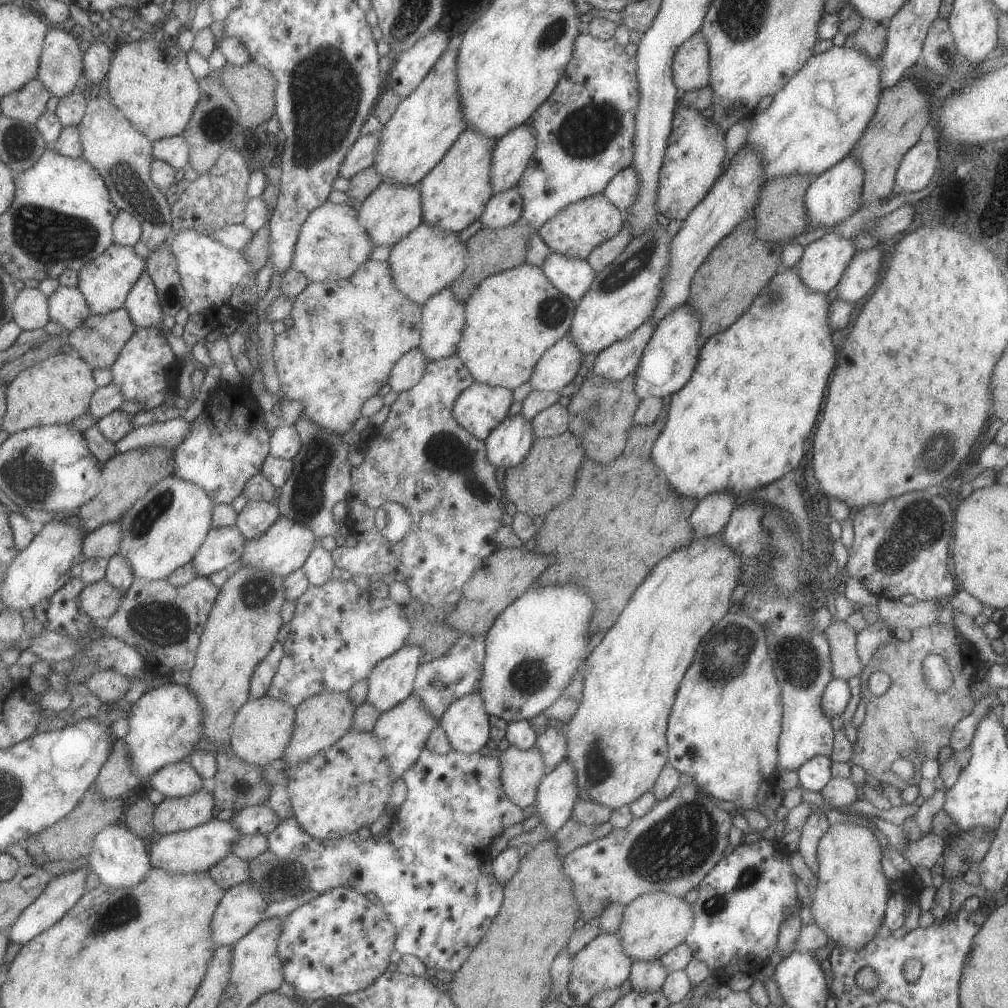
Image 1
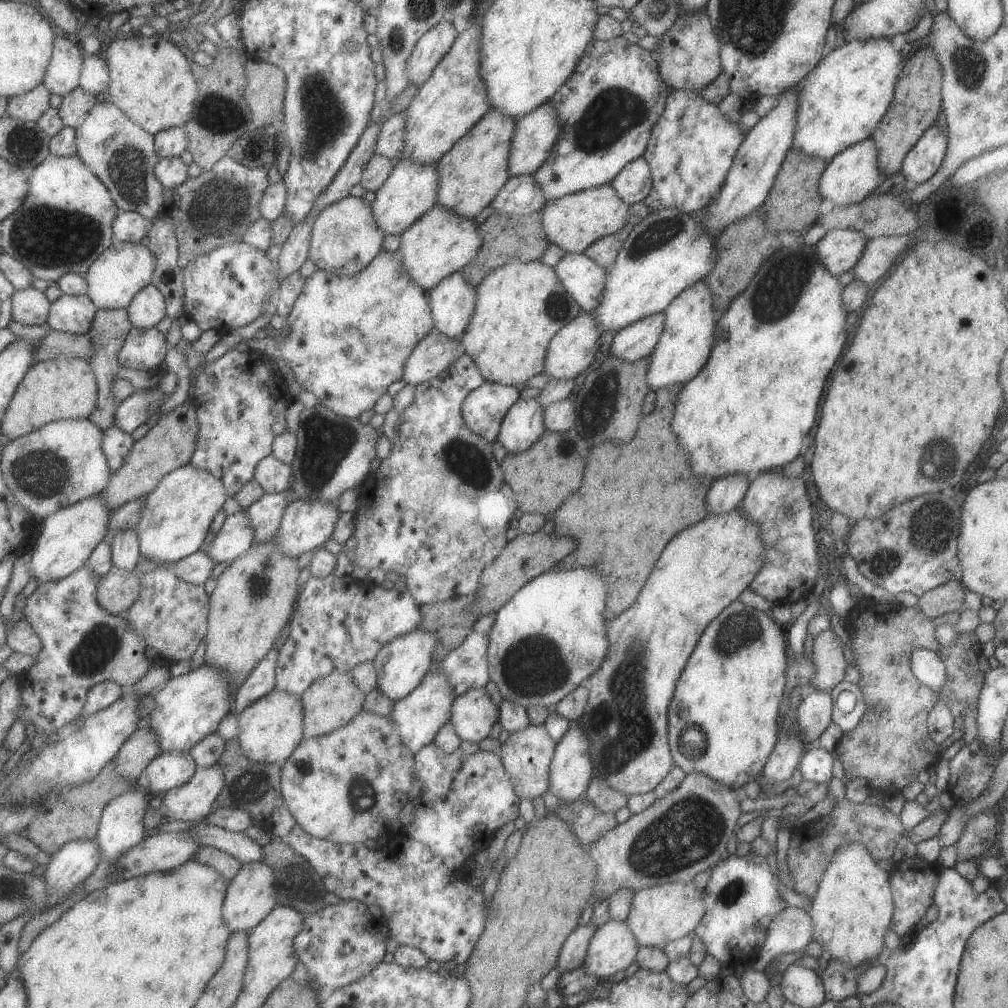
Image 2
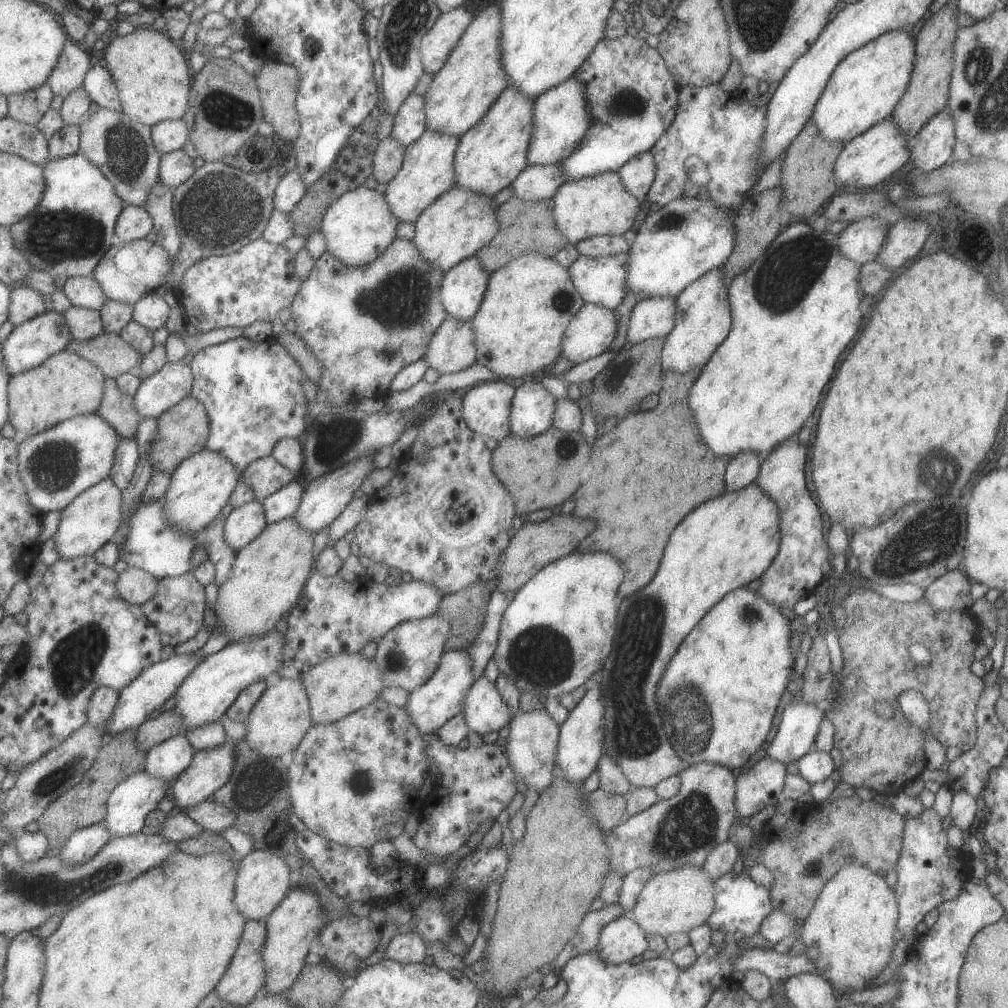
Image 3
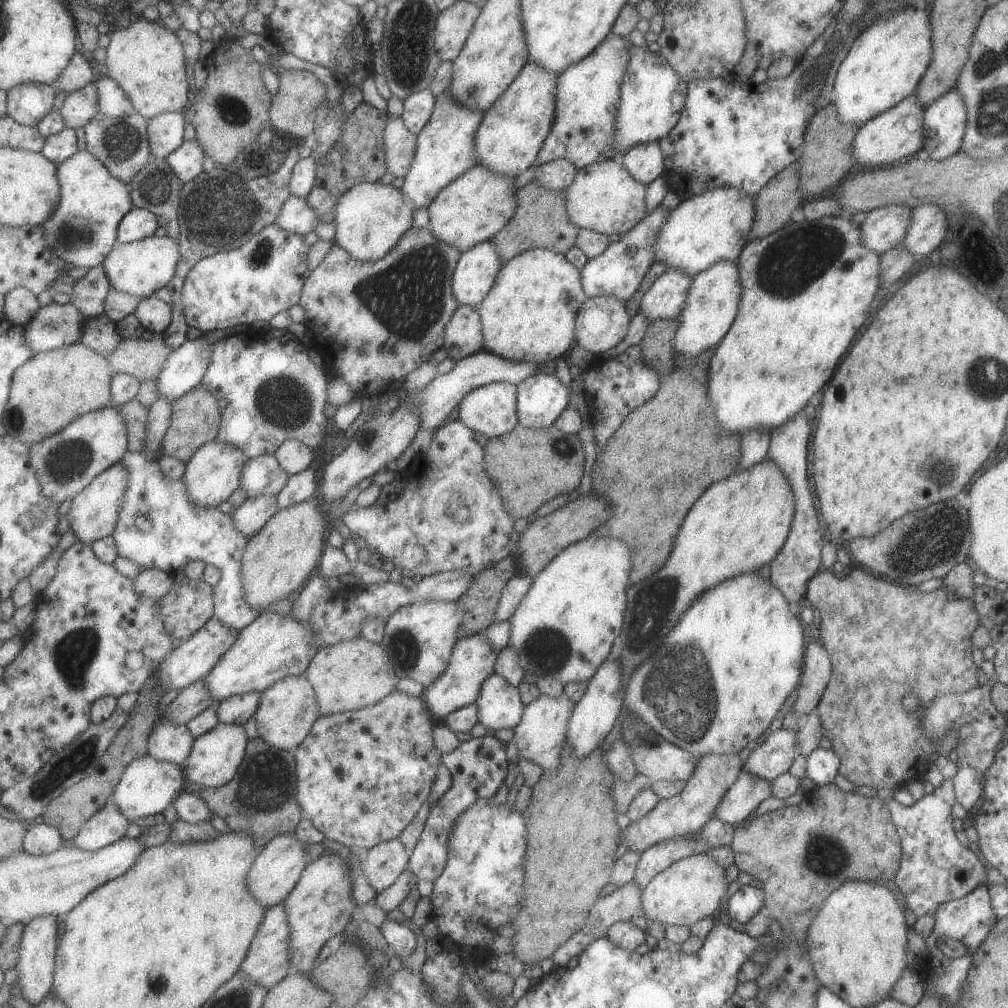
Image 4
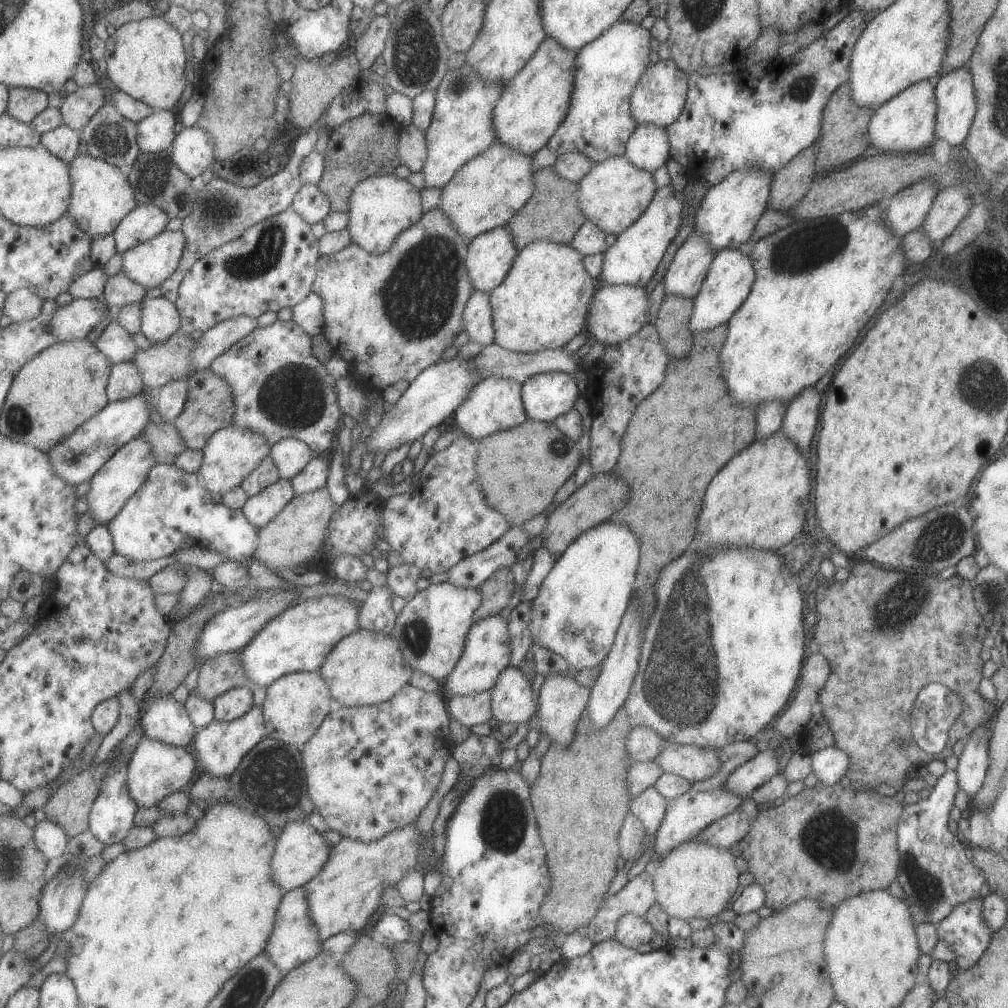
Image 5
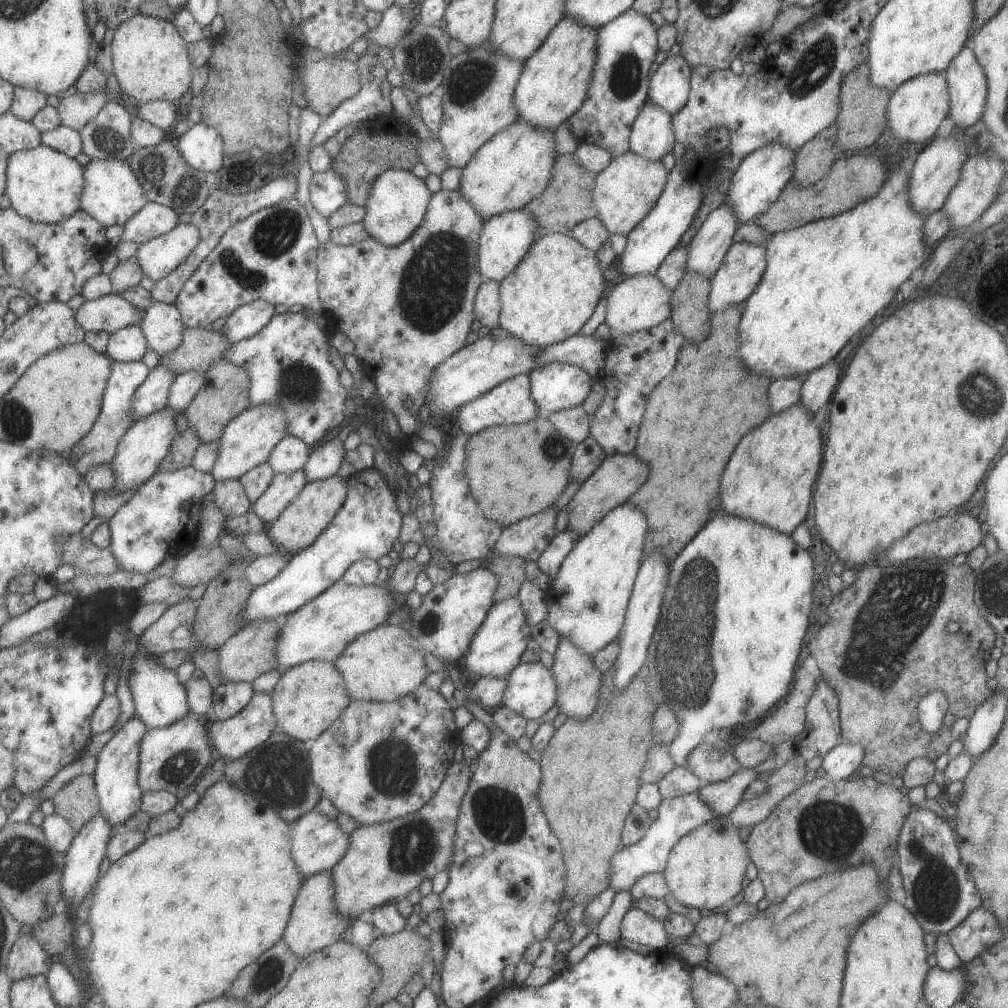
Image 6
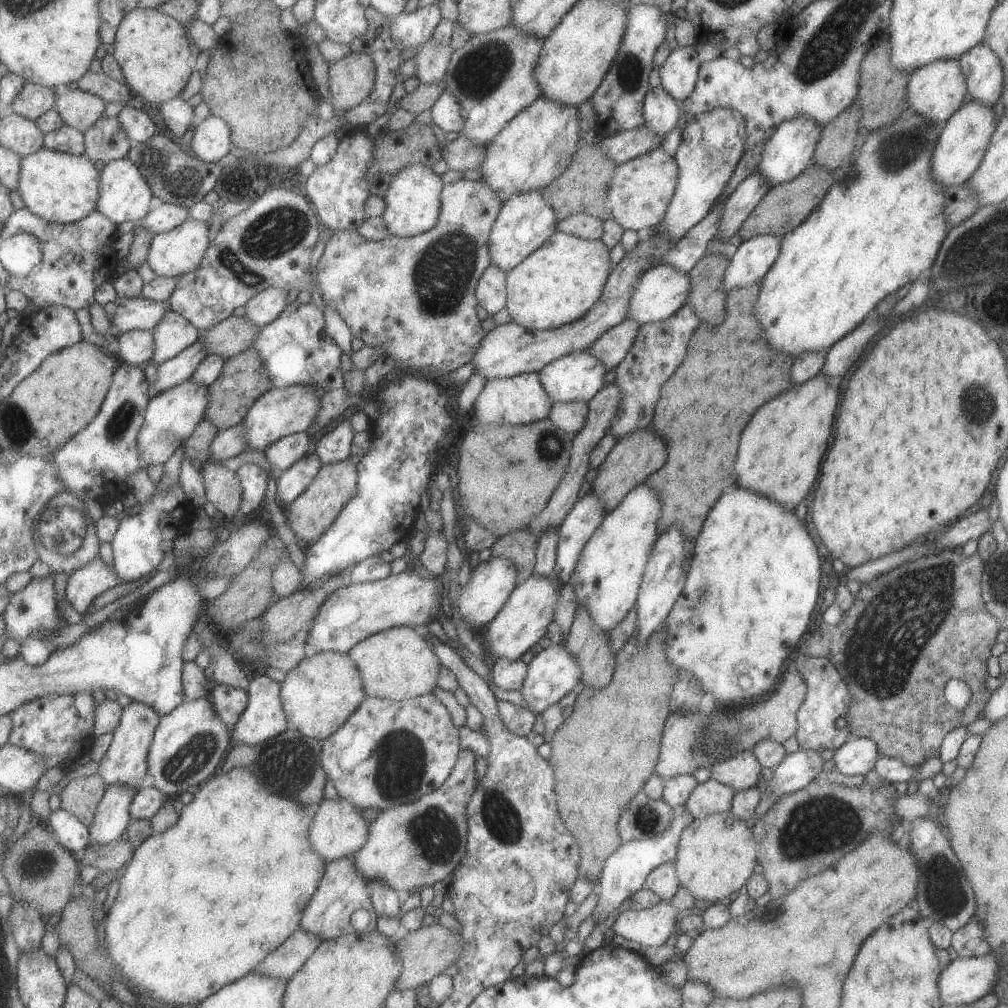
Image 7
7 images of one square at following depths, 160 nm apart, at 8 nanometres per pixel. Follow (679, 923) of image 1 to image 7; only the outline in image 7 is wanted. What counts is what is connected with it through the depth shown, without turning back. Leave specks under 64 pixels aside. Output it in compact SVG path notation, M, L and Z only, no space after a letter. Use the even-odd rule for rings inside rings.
M731 812L693 819L679 835L674 865L679 886L686 888L696 899L714 903L731 899L753 875L757 863L756 844L745 821Z

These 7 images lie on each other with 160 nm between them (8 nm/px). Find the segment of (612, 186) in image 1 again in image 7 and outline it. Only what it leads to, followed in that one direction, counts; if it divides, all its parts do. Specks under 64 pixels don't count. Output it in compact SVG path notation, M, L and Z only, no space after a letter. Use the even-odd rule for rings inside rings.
M663 87L648 89L642 104L643 125L663 140L679 120L679 107L680 102L669 96Z

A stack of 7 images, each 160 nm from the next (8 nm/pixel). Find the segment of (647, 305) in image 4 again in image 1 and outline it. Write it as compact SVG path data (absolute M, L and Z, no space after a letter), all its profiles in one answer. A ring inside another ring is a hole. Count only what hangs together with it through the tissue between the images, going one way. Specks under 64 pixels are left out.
M648 319L626 338L613 342L605 350L601 350L596 354L595 362L592 369L589 369L588 375L619 382L625 376L632 374L655 328L655 322Z

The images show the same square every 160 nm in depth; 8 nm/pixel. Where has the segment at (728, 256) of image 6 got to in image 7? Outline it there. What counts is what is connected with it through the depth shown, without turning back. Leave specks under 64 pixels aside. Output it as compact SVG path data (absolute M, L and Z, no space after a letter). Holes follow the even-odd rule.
M755 235L741 241L723 273L726 292L761 281L779 254L780 238Z

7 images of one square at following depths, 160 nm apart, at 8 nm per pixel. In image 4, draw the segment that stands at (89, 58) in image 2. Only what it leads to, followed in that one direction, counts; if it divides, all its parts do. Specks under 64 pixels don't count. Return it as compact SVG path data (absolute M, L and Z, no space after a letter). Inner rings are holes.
M106 74L97 78L96 82L101 112L117 118L125 118L137 113L129 95L113 77Z

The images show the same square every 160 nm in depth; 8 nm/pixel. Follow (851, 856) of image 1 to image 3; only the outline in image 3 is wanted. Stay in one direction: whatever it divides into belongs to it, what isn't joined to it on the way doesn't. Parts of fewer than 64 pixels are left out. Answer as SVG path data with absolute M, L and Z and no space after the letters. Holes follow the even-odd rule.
M851 863L842 866L819 891L811 912L803 921L799 939L806 946L805 956L814 964L816 973L845 998L852 992L869 987L871 980L893 960L891 951L898 939L897 917L894 891L885 882L885 877L878 876L867 867Z

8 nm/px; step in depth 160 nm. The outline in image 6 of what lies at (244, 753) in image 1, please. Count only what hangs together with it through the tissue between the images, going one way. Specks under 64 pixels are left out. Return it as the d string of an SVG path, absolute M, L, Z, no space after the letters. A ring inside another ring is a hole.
M312 660L302 665L287 668L271 692L274 711L278 715L279 729L293 738L311 744L317 740L354 701L344 674L334 662Z

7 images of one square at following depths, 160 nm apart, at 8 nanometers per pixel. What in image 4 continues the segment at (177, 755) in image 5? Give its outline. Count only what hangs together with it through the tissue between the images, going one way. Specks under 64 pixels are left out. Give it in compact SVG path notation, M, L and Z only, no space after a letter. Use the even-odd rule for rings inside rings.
M149 753L142 757L137 757L126 768L126 772L112 800L120 806L121 812L130 822L133 822L136 818L165 812L171 804L174 804L183 791L185 780L187 780L185 765L158 759Z

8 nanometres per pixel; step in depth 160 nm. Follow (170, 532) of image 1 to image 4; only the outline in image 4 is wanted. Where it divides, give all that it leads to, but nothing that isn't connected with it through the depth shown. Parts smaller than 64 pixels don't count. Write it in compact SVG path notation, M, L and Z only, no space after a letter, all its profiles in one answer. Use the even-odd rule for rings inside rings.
M211 441L203 445L188 462L184 476L191 498L204 507L217 507L242 486L243 471L250 456L230 442Z

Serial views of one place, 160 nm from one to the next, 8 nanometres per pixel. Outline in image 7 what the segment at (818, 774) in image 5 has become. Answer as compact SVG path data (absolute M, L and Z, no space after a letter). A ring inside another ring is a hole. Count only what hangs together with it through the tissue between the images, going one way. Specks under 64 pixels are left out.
M851 736L832 756L834 768L845 776L865 775L880 757L877 745L870 738Z

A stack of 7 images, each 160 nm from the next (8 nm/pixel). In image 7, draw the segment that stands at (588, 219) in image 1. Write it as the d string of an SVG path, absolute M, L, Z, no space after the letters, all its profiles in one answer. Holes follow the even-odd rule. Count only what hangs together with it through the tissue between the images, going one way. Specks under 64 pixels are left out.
M661 147L654 148L615 167L608 182L607 205L611 209L610 218L622 229L631 229L638 234L653 229L662 220L670 203L678 179L678 168L674 155Z

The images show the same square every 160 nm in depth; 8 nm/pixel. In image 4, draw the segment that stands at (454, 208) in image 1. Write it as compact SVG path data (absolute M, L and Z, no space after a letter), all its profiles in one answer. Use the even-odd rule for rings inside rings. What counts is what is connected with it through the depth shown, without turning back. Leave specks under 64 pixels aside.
M527 61L523 65L498 100L484 110L474 138L477 164L515 178L537 162L537 153L548 137L554 119L557 77L557 73L540 69L539 65L532 65L532 62Z

